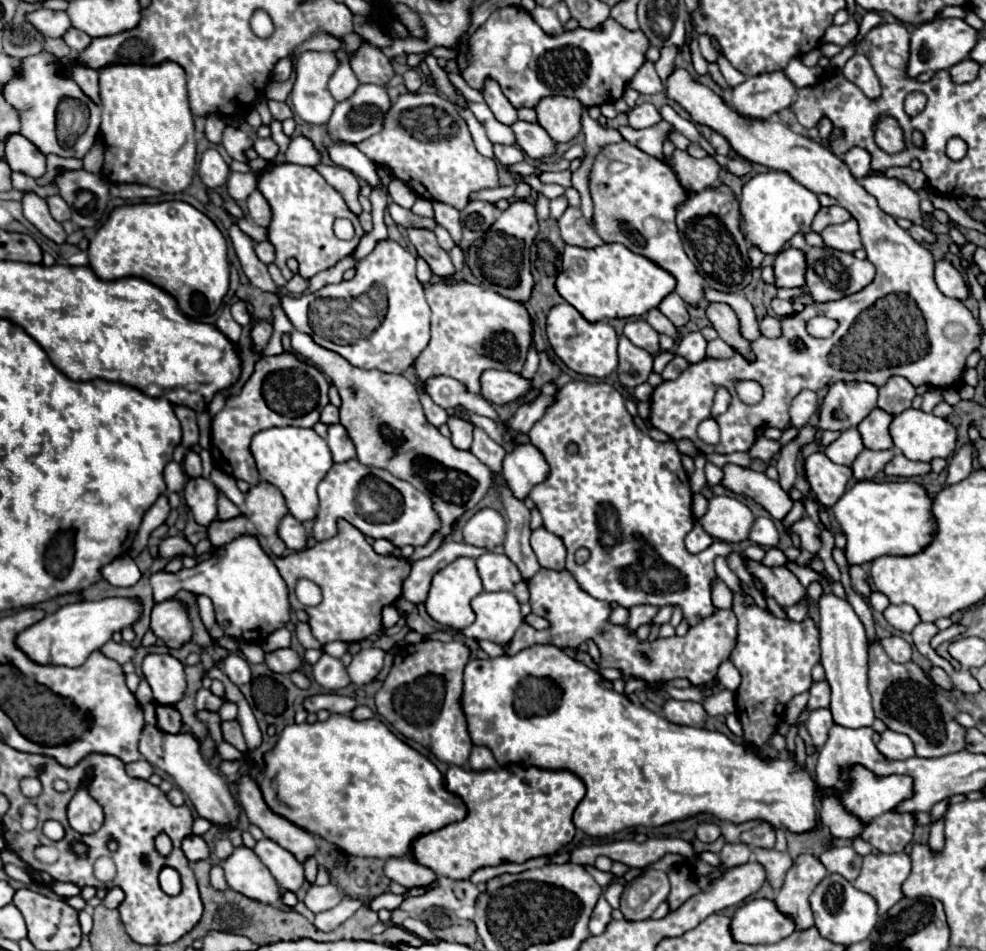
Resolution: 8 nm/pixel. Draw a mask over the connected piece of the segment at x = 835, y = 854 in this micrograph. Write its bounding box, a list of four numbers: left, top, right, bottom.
[820,846,862,882]

